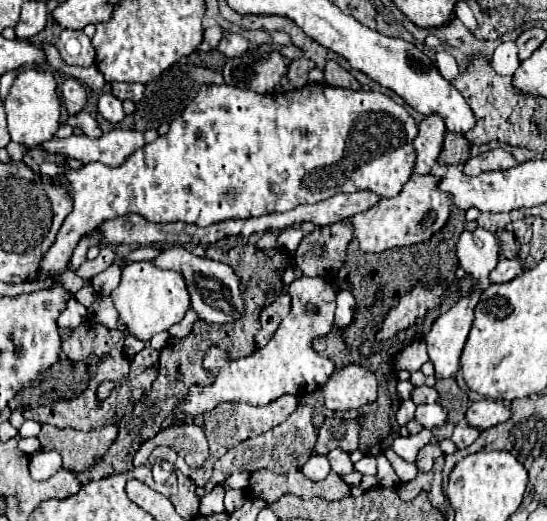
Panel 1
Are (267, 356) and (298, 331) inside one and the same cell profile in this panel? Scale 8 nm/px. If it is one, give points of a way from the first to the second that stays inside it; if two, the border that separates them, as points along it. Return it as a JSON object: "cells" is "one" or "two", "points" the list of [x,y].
{"cells":"one","points":[[286,350]]}

